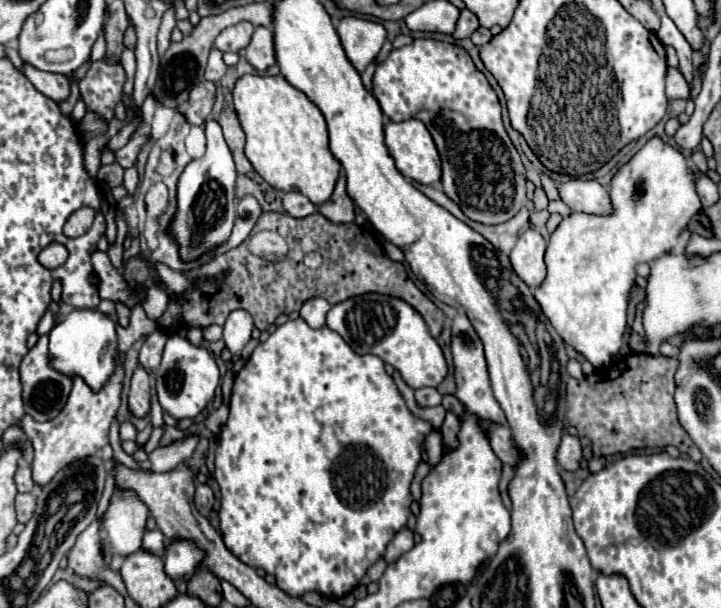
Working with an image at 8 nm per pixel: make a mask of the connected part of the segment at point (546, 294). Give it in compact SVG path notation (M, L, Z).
M654 135L628 163L614 173L608 187L608 197L612 203L610 215L588 215L574 211L566 215L550 235L544 255L548 273L542 285L534 289L534 297L558 335L578 353L582 353L596 369L608 365L610 359L620 351L626 331L630 291L636 285L636 265L652 263L674 249L680 241L680 233L688 227L688 221L702 209L696 193L696 181L698 171L690 165L682 151Z

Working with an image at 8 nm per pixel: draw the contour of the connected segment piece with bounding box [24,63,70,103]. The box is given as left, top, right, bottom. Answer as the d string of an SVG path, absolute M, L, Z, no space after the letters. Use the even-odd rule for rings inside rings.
M24 63L24 75L32 81L32 85L48 95L54 101L64 101L70 95L70 83L64 75L56 75L56 73L48 73L48 71L40 71L36 67L32 67L30 63Z

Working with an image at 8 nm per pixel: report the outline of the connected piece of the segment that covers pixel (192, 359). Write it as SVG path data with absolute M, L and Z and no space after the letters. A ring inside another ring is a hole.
M174 333L168 337L162 361L156 369L150 371L150 377L154 381L154 389L158 393L162 409L172 417L182 419L182 417L198 417L206 409L218 387L220 371L214 357L204 347L192 345L186 337Z

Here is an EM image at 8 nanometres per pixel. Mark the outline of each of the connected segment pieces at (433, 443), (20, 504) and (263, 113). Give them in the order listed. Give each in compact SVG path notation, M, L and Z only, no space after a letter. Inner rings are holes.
M432 431L426 439L426 461L430 469L434 469L442 459L442 435L440 431Z
M18 493L16 495L16 513L18 513L20 523L28 523L34 509L36 509L34 493Z
M242 75L232 89L236 117L246 133L244 153L256 173L278 191L298 191L314 205L330 199L340 163L328 149L328 129L320 109L282 75Z

